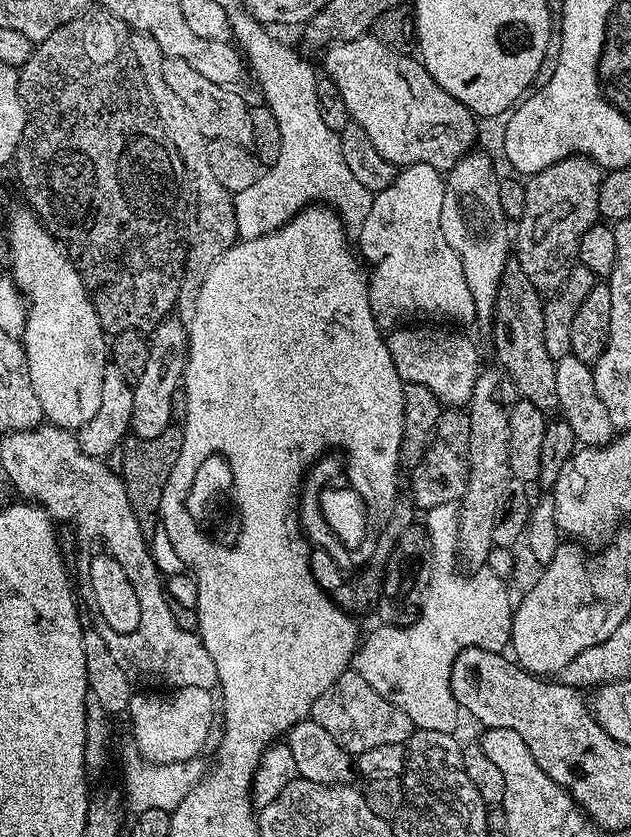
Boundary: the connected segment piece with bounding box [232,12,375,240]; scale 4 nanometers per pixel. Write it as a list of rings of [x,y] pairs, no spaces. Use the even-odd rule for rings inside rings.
[[[242,12],[241,15],[236,19],[233,19],[233,27],[239,31],[236,38],[238,40],[237,45],[239,49],[245,54],[245,57],[248,59],[248,64],[250,70],[254,72],[257,82],[260,84],[262,94],[265,98],[263,100],[265,105],[271,110],[271,113],[274,114],[274,118],[278,121],[278,128],[281,131],[282,145],[281,153],[278,156],[278,160],[272,165],[267,167],[266,171],[263,171],[257,182],[254,182],[253,185],[249,186],[248,189],[237,192],[233,195],[233,200],[235,202],[235,221],[238,222],[239,237],[245,240],[253,240],[254,238],[264,237],[268,233],[276,232],[277,229],[281,228],[282,225],[288,224],[289,221],[293,219],[302,209],[309,207],[310,205],[316,203],[322,203],[328,205],[330,208],[334,209],[340,215],[340,219],[344,223],[345,229],[352,234],[359,233],[359,230],[362,226],[362,223],[366,220],[368,214],[370,214],[370,207],[373,206],[373,198],[375,193],[367,190],[367,188],[362,185],[362,182],[359,182],[358,178],[350,171],[350,166],[346,163],[346,158],[342,153],[342,144],[340,140],[339,133],[336,133],[330,130],[330,126],[326,125],[326,122],[322,119],[322,112],[318,107],[318,96],[317,96],[317,82],[318,74],[314,72],[310,63],[302,60],[299,54],[292,50],[290,47],[284,47],[282,43],[278,42],[274,37],[271,36],[271,32],[265,25],[256,21],[252,16],[248,15],[246,12]]]

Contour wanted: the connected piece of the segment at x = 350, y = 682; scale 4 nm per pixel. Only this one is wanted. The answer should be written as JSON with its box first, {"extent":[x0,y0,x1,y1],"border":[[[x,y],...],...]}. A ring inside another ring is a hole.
{"extent":[310,670,412,754],"border":[[[355,670],[343,672],[339,678],[314,702],[310,718],[322,726],[338,742],[338,746],[349,754],[359,754],[374,746],[398,743],[407,745],[412,737],[412,719],[394,702],[382,698]]]}

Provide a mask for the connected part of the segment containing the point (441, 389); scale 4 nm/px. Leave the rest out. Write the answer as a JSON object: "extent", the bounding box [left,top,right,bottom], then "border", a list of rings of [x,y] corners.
{"extent":[386,326,482,410],"border":[[[397,326],[387,333],[386,339],[388,342],[388,349],[390,350],[390,358],[394,358],[394,370],[398,370],[400,379],[405,384],[417,384],[418,386],[426,386],[426,390],[430,390],[430,394],[434,394],[441,402],[441,405],[447,406],[449,409],[456,410],[461,406],[467,405],[472,398],[472,391],[474,390],[474,382],[482,371],[482,364],[476,361],[476,344],[468,336],[463,336],[460,332],[451,332],[451,327],[440,326],[444,328],[404,328],[405,326]]]}

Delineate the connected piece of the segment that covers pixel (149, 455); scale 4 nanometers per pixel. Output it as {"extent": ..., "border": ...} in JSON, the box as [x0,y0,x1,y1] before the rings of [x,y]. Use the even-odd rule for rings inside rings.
{"extent":[119,426,184,533],"border":[[[170,426],[166,430],[162,430],[162,434],[158,434],[158,438],[138,439],[137,436],[129,435],[123,441],[122,453],[124,457],[120,460],[119,475],[124,481],[124,489],[126,490],[126,498],[130,502],[130,510],[134,510],[134,518],[140,523],[141,533],[157,531],[158,525],[161,523],[160,503],[162,502],[162,490],[166,486],[166,482],[170,478],[170,470],[174,470],[174,462],[178,462],[178,458],[182,454],[182,442],[184,441],[184,429],[180,426]]]}

